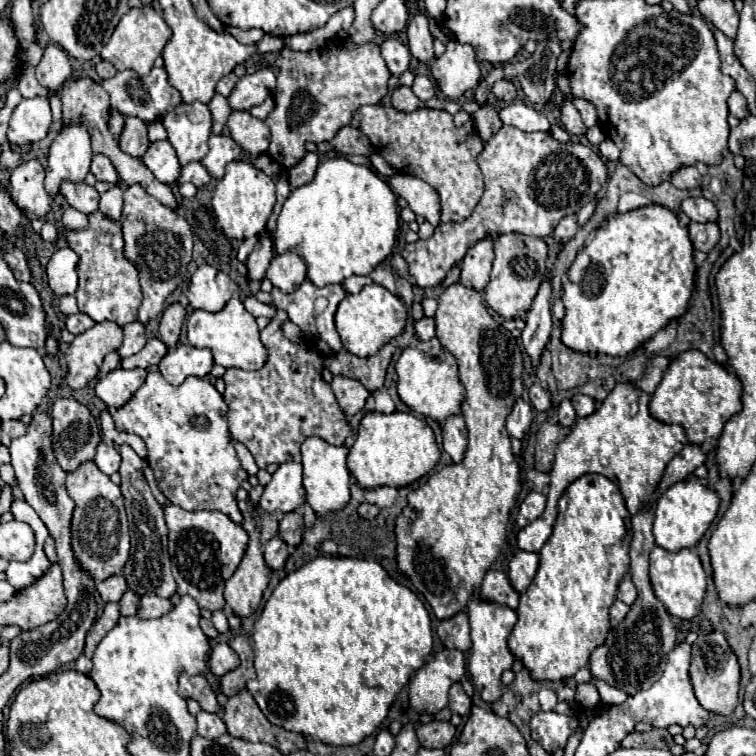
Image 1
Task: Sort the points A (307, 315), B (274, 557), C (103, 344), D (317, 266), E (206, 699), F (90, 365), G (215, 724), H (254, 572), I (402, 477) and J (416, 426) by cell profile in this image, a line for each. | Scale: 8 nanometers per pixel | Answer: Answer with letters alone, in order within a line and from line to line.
A
B
C F
D
E
G
H
I J

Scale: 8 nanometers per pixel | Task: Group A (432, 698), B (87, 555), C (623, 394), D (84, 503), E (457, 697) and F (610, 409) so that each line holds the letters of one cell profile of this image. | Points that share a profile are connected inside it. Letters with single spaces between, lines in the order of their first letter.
A
B D
C F
E

